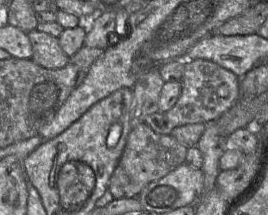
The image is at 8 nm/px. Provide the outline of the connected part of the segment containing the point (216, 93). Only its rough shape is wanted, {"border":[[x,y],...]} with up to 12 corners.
{"border":[[185,60],[174,127],[218,119],[241,97],[240,78]]}

